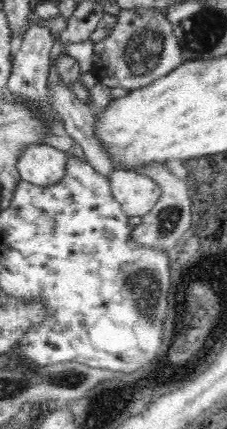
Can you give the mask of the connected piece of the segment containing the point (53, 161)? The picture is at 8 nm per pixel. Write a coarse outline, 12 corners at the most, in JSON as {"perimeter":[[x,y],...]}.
{"perimeter":[[46,143],[22,151],[18,171],[35,186],[66,173],[64,151]]}

